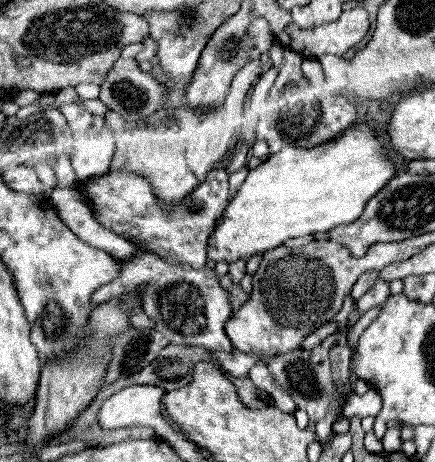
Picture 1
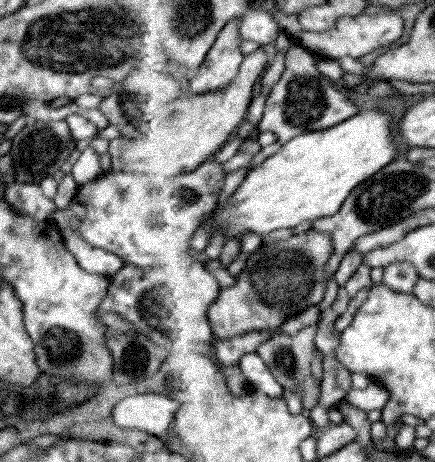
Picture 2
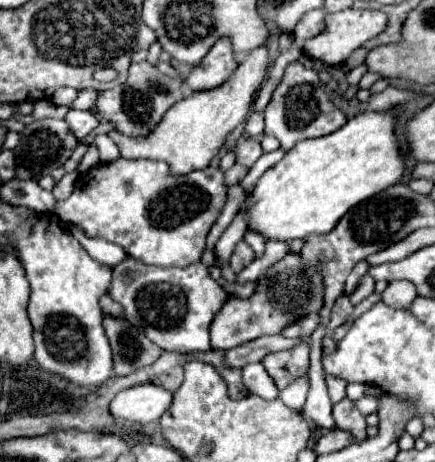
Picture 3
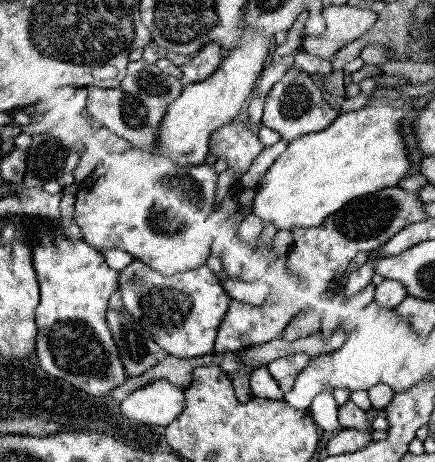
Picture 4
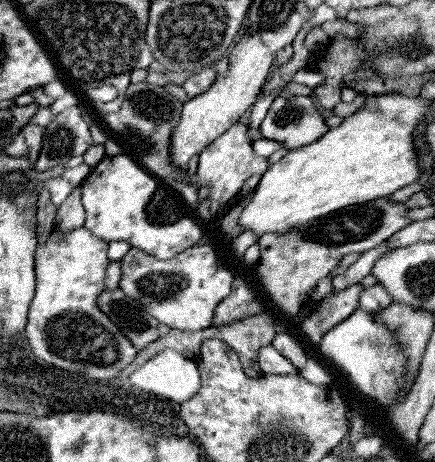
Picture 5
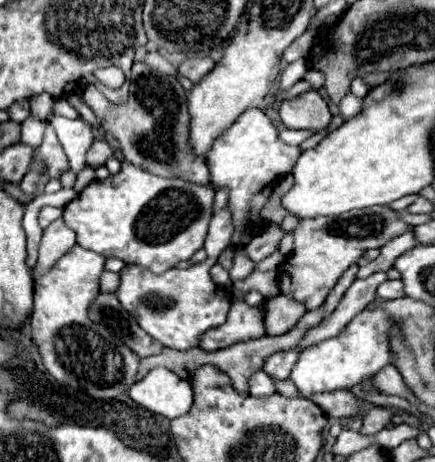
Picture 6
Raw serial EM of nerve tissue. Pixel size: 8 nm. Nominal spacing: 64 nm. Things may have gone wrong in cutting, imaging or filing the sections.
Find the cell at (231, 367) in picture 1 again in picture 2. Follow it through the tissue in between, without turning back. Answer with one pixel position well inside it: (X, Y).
(228, 351)

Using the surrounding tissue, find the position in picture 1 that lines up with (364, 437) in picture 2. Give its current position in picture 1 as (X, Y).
(359, 443)

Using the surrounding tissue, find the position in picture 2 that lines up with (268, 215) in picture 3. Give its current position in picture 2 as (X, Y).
(267, 205)

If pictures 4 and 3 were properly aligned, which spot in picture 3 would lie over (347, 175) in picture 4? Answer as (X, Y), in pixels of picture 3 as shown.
(353, 179)

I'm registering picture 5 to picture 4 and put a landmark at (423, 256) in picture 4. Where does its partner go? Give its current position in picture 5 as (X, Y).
(416, 256)

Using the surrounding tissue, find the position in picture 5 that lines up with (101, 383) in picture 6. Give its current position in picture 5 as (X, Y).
(100, 368)

